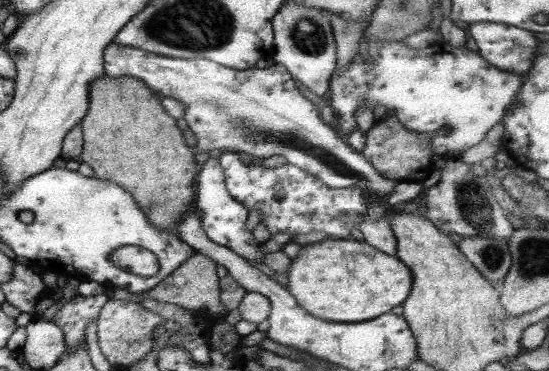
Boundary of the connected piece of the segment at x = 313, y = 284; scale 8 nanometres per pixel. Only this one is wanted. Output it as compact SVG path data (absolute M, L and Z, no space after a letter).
M354 239L324 240L300 252L290 266L288 291L310 314L334 322L371 321L408 298L412 276L409 266L370 244Z

